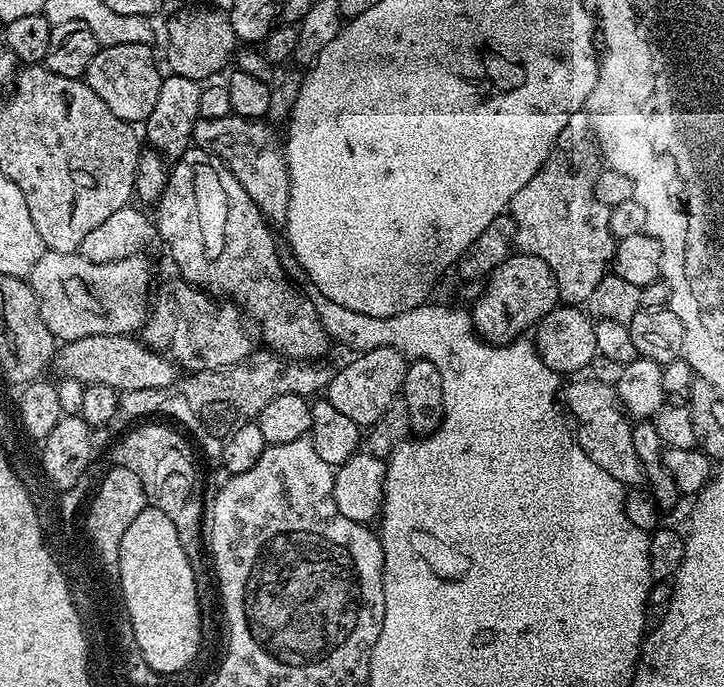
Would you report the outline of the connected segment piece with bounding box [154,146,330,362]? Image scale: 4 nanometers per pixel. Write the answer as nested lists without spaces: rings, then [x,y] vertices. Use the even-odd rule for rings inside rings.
[[[189,147],[187,152],[179,153],[177,160],[180,161],[171,165],[166,186],[154,205],[154,223],[159,239],[162,244],[164,240],[180,271],[177,272],[179,279],[187,280],[196,288],[203,288],[213,297],[231,301],[249,321],[252,319],[260,327],[260,336],[268,343],[265,344],[267,351],[283,356],[285,360],[323,361],[330,341],[318,318],[318,310],[310,306],[310,298],[306,298],[304,291],[289,280],[286,270],[282,270],[281,249],[276,248],[271,232],[273,229],[250,194],[246,194],[242,182],[234,178],[222,160],[203,152],[201,148]]]

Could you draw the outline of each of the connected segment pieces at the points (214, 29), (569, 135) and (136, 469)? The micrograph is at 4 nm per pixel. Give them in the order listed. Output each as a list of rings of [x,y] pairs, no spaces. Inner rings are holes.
[[[192,8],[173,16],[168,24],[168,40],[166,42],[166,58],[173,75],[199,80],[211,79],[228,62],[231,61],[238,41],[227,13],[210,8]]]
[[[587,111],[575,112],[562,126],[546,162],[514,194],[510,215],[516,227],[516,248],[525,256],[542,258],[556,279],[559,299],[568,306],[583,305],[594,286],[609,271],[617,238],[610,228],[609,207],[595,197],[595,180],[602,171],[602,157],[592,134]]]
[[[144,422],[139,426],[133,427],[136,429],[134,429],[133,432],[126,433],[125,436],[117,442],[116,446],[114,446],[114,453],[116,453],[118,456],[118,462],[120,463],[121,468],[130,470],[131,473],[137,475],[140,486],[143,488],[143,490],[145,490],[145,498],[147,503],[153,508],[162,510],[162,514],[166,514],[166,518],[170,518],[170,522],[174,522],[174,530],[178,530],[178,542],[182,542],[182,550],[186,550],[186,558],[188,561],[190,561],[190,563],[192,563],[192,568],[200,568],[200,565],[206,562],[206,500],[204,504],[204,488],[202,485],[200,485],[200,472],[198,469],[196,469],[196,460],[194,457],[192,457],[191,452],[188,450],[189,441],[185,439],[185,437],[181,435],[181,433],[177,431],[175,427],[172,427],[172,429],[167,428],[167,426],[172,427],[164,422]]]

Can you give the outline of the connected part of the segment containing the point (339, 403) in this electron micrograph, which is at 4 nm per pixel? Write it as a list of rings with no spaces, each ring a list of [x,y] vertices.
[[[375,348],[351,357],[345,368],[336,368],[332,381],[328,383],[326,398],[334,410],[346,414],[350,422],[361,426],[377,424],[386,410],[401,395],[409,361],[403,352],[393,348]]]

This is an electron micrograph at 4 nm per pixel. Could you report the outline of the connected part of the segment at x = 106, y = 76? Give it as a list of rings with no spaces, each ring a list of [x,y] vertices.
[[[119,44],[109,48],[101,47],[90,62],[86,73],[86,82],[106,106],[118,118],[129,122],[143,122],[148,119],[150,110],[154,110],[154,102],[158,99],[158,90],[162,79],[162,71],[152,57],[153,49],[146,44]]]

